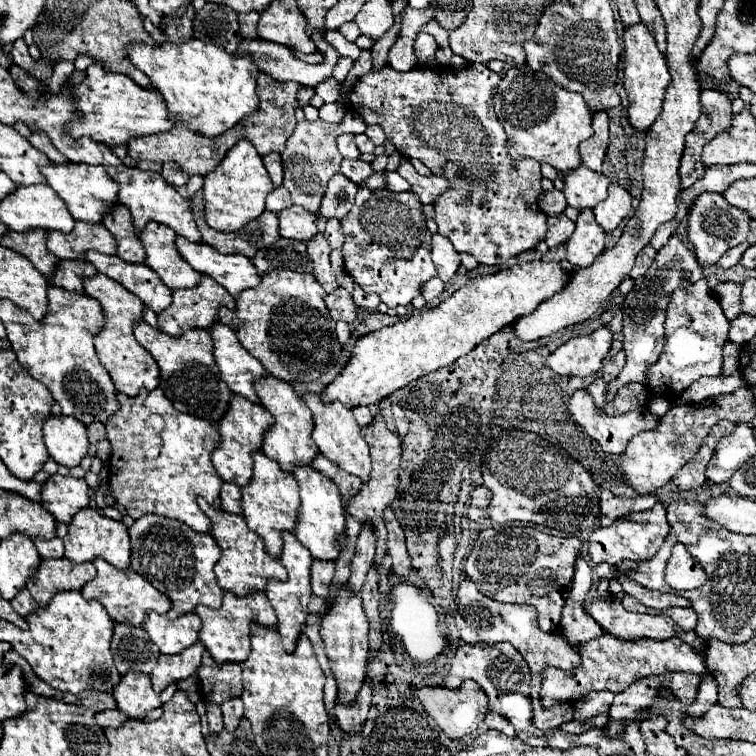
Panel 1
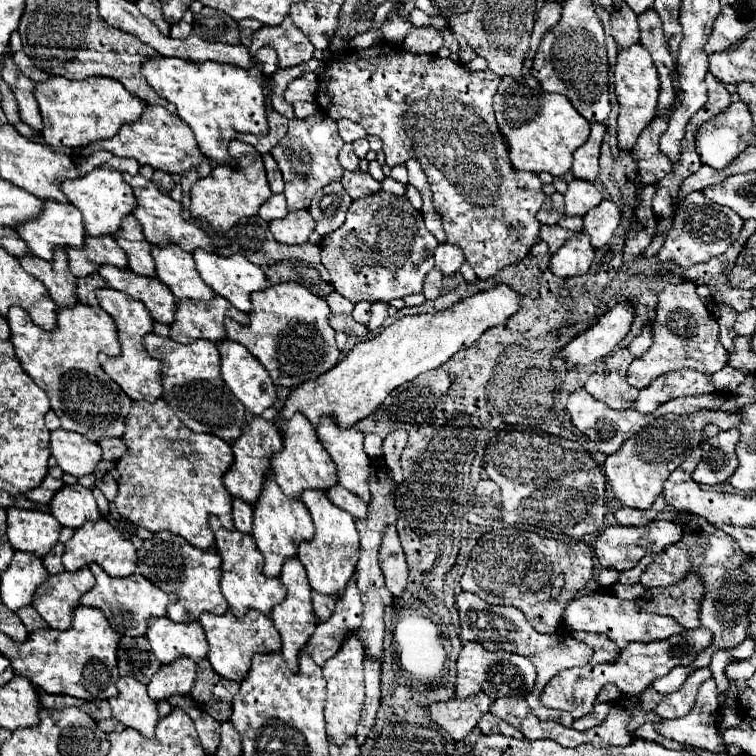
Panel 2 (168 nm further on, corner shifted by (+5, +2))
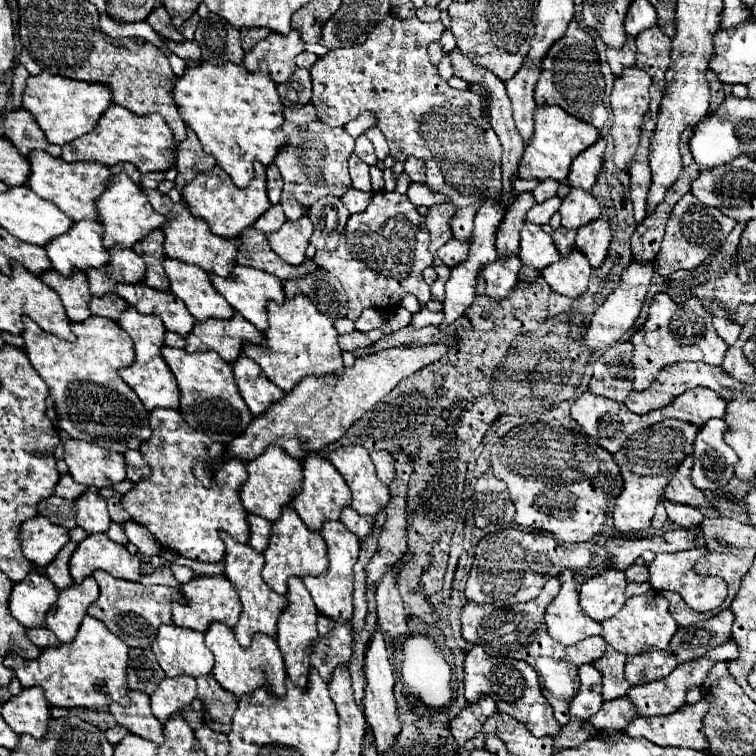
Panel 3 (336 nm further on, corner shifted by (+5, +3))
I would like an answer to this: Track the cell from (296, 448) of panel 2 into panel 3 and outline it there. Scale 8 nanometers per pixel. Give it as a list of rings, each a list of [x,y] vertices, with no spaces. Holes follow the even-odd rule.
[[[310,454],[308,458],[302,460],[302,472],[304,472],[304,482],[302,482],[302,492],[298,496],[294,496],[294,504],[292,508],[296,510],[296,514],[302,518],[302,522],[314,530],[320,532],[324,522],[330,520],[340,520],[340,512],[342,508],[350,506],[352,494],[350,488],[346,486],[346,482],[342,482],[342,476],[334,470],[334,466],[330,466],[328,460],[320,458],[318,454]]]

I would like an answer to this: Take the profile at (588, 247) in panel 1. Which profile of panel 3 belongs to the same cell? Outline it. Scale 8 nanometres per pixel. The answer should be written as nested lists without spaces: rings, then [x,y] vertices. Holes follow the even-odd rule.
[[[572,250],[568,256],[546,266],[546,270],[542,270],[542,278],[556,294],[578,298],[588,290],[590,272],[592,268],[586,262],[586,256],[578,250]]]

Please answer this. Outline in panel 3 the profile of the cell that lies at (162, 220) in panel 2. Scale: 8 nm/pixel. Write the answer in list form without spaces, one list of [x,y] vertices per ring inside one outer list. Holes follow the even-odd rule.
[[[180,210],[168,218],[164,234],[166,234],[164,250],[166,250],[168,258],[178,258],[186,264],[196,264],[202,270],[206,270],[208,274],[216,274],[222,278],[228,278],[232,274],[232,270],[236,266],[236,254],[238,254],[240,240],[236,242],[236,240],[214,236],[202,218],[196,218],[186,210]]]

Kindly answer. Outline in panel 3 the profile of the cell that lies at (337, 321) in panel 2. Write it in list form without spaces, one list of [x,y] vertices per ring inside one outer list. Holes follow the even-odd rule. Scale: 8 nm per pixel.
[[[372,330],[372,332],[350,332],[350,334],[344,334],[344,336],[340,336],[338,340],[340,340],[340,348],[342,348],[342,352],[350,352],[350,354],[354,354],[356,350],[360,350],[360,348],[368,348],[368,346],[372,346],[374,342],[378,342],[380,338],[384,336],[384,330]]]

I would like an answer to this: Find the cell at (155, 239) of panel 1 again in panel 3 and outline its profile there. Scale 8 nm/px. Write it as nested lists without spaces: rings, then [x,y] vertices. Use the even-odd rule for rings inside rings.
[[[166,258],[164,270],[170,278],[172,294],[186,304],[196,320],[228,320],[234,316],[234,310],[210,284],[210,276],[198,270],[198,266],[188,266],[186,262]]]

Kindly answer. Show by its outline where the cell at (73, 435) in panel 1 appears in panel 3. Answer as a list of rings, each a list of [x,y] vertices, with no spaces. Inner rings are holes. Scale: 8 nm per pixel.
[[[66,440],[64,460],[72,478],[84,486],[110,488],[126,480],[126,460],[122,454],[90,446],[84,440]]]

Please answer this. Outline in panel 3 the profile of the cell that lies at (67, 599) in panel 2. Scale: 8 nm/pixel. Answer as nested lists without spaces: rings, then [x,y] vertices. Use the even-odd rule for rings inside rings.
[[[90,576],[82,584],[72,584],[66,590],[60,590],[54,610],[46,618],[46,628],[56,634],[62,644],[68,644],[76,638],[82,618],[88,614],[88,606],[98,598],[98,584]]]

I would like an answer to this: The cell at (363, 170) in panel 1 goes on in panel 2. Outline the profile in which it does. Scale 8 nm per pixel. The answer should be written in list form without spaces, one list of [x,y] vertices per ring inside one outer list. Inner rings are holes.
[[[344,171],[340,183],[344,185],[344,189],[348,191],[348,195],[352,199],[358,199],[358,197],[364,197],[364,195],[380,191],[380,183],[376,179],[372,179],[364,171]]]

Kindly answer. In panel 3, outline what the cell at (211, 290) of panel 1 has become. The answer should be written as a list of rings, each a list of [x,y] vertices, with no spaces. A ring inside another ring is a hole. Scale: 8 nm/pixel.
[[[234,316],[226,322],[210,320],[210,322],[196,322],[194,334],[186,338],[186,350],[188,352],[208,352],[214,350],[220,354],[220,358],[228,364],[236,362],[238,356],[242,354],[242,344],[258,344],[266,346],[264,334],[250,326],[242,316]]]

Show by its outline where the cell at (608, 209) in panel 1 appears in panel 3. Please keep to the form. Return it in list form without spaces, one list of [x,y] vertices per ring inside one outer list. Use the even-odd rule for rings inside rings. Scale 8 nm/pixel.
[[[598,218],[590,222],[590,226],[584,226],[578,230],[576,236],[576,248],[586,254],[588,262],[592,268],[598,268],[606,254],[608,254],[608,244],[610,244],[610,226],[606,220]]]

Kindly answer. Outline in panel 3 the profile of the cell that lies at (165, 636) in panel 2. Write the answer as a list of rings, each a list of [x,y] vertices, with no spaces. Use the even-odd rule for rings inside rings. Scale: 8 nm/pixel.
[[[174,624],[160,626],[152,652],[166,676],[206,676],[214,668],[214,656],[204,644],[204,634],[178,628]]]

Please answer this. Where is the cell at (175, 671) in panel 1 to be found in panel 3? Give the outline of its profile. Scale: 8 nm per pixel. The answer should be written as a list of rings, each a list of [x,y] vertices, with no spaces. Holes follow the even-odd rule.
[[[166,678],[158,684],[158,690],[152,694],[152,714],[166,724],[166,720],[188,706],[196,698],[196,680],[194,678]]]

